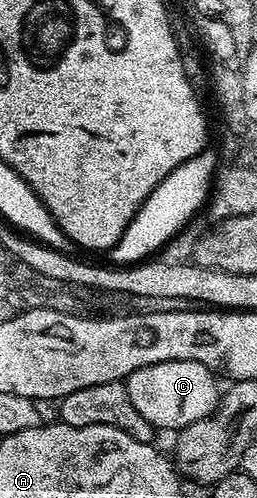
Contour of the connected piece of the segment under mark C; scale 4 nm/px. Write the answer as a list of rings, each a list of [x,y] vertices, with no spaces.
[[[176,360],[175,362],[157,362],[151,366],[132,372],[125,379],[128,396],[132,396],[132,404],[136,404],[136,412],[148,420],[159,431],[183,430],[196,420],[204,420],[213,414],[220,401],[219,379],[215,371],[204,364],[192,360]]]

